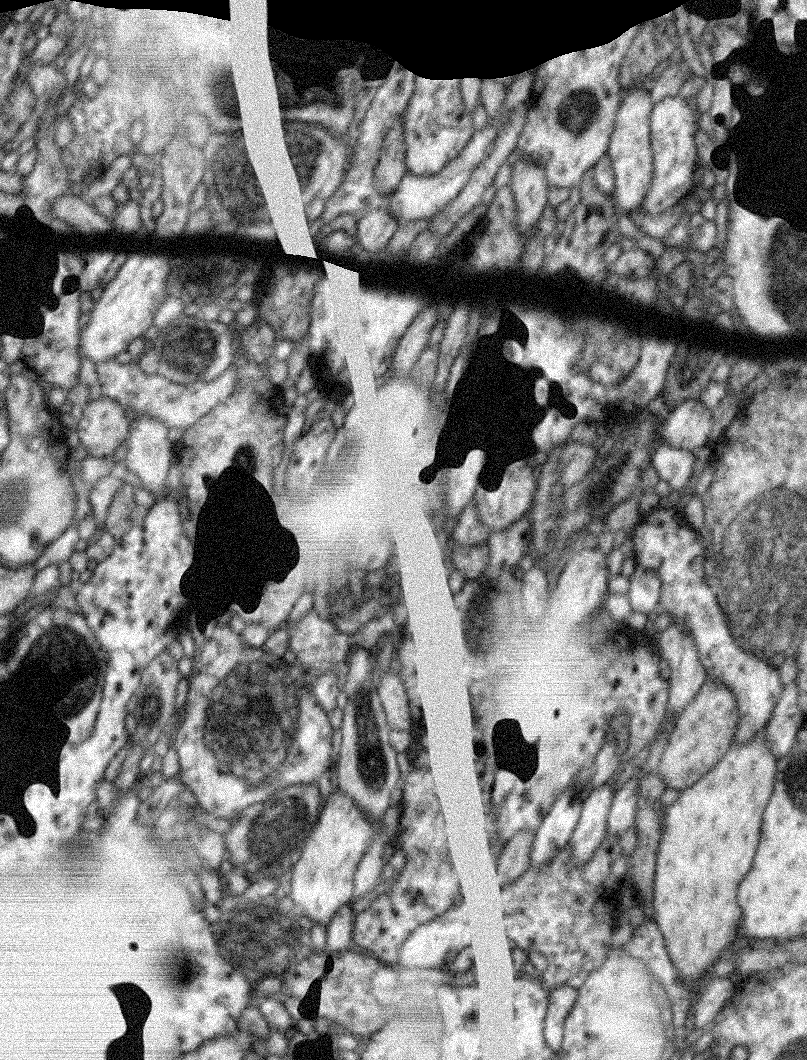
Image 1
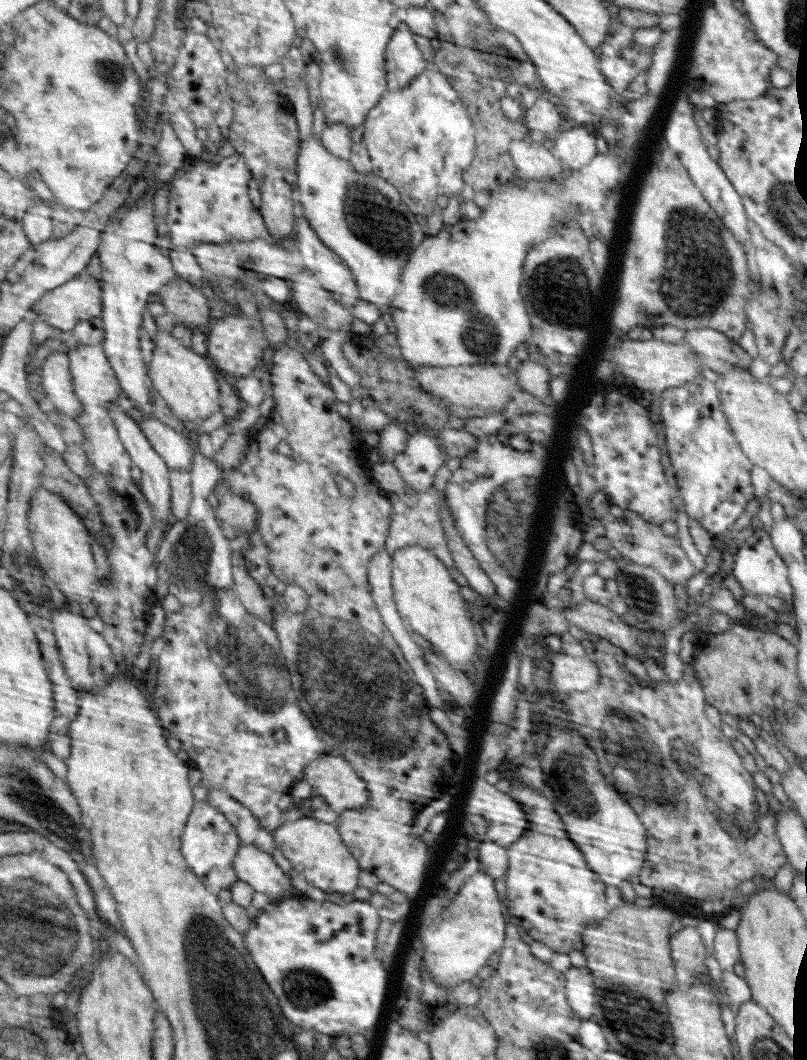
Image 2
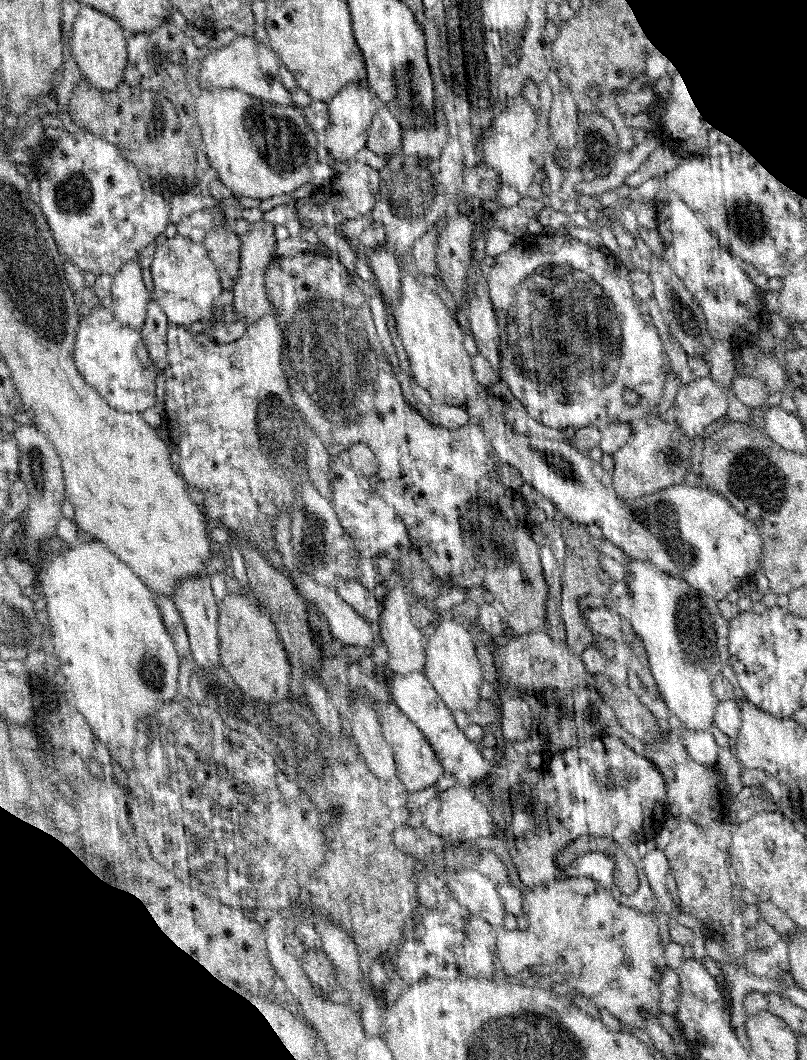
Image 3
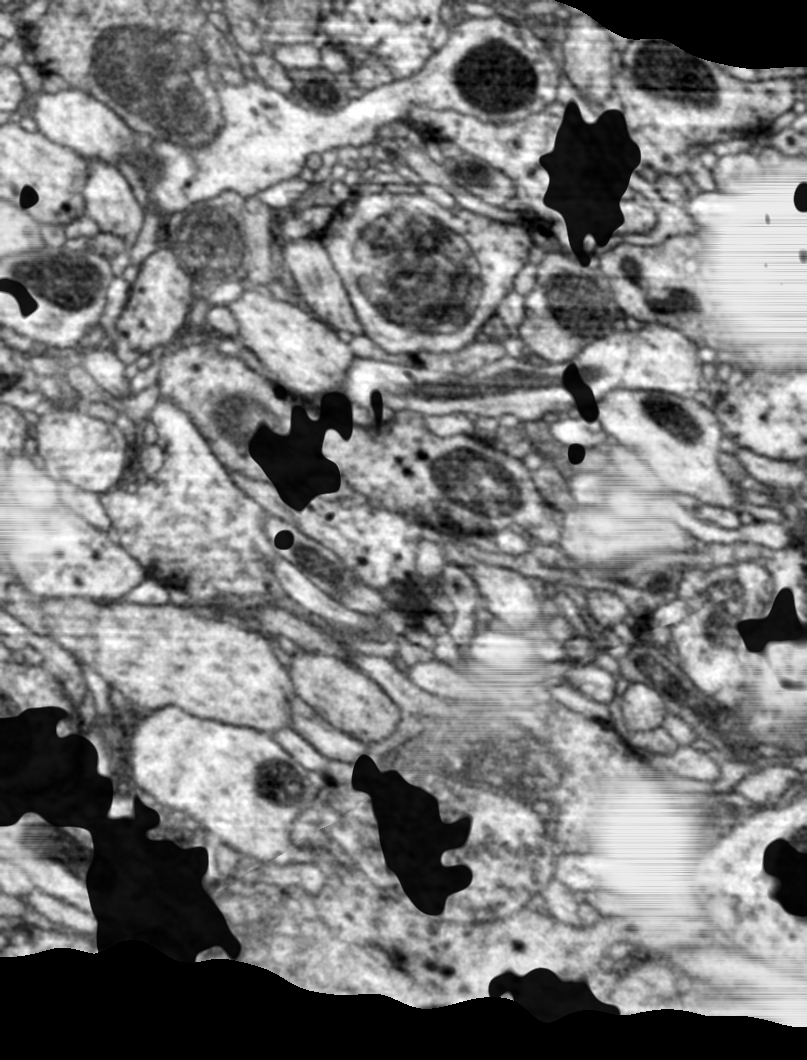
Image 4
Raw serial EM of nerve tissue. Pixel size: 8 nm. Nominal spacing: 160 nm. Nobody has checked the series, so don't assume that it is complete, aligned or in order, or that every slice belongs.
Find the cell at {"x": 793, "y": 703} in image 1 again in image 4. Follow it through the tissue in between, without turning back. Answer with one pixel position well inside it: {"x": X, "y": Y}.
{"x": 308, "y": 759}

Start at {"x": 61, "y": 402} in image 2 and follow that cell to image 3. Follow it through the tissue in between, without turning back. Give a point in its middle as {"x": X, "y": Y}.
{"x": 369, "y": 744}

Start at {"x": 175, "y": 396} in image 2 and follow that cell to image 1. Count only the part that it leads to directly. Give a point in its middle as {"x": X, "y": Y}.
{"x": 580, "y": 590}

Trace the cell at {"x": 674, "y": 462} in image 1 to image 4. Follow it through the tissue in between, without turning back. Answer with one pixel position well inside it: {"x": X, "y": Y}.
{"x": 593, "y": 682}

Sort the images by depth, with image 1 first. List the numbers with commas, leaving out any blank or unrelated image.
1, 4, 3, 2

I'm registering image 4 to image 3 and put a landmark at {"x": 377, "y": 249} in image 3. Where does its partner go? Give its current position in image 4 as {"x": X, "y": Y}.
{"x": 217, "y": 315}

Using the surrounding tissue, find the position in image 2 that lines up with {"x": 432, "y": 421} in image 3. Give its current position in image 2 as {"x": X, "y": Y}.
{"x": 373, "y": 572}

